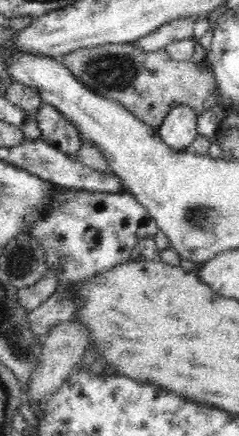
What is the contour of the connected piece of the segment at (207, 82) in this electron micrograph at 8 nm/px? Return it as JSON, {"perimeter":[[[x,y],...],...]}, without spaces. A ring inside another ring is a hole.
{"perimeter":[[[132,43],[107,44],[81,48],[60,60],[93,92],[117,101],[152,127],[161,124],[171,105],[183,103],[201,114],[216,101],[215,83],[204,63],[173,60],[165,50],[141,52]]]}

